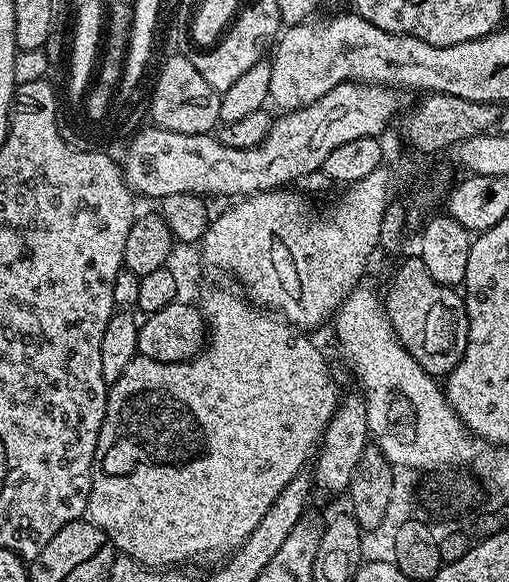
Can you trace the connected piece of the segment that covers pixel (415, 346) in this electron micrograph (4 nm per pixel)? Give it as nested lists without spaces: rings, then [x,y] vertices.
[[[421,257],[406,259],[394,271],[390,288],[384,291],[386,316],[404,349],[435,377],[445,377],[464,357],[468,345],[470,318],[466,312],[466,300],[455,288],[446,287],[428,269],[424,269]]]

